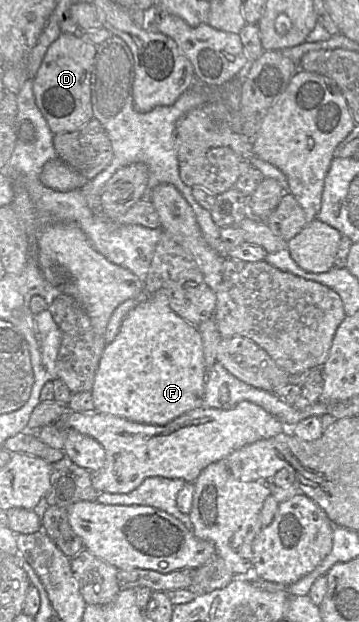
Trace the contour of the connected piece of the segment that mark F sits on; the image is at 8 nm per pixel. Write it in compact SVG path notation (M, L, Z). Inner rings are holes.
M145 295L139 304L133 308L123 319L119 333L116 338L105 346L98 368L96 370L94 383L91 392L95 411L122 417L132 422L164 426L176 418L205 406L204 393L206 382L206 366L203 355L203 343L201 335L196 326L186 322L179 317L169 306L163 295Z

